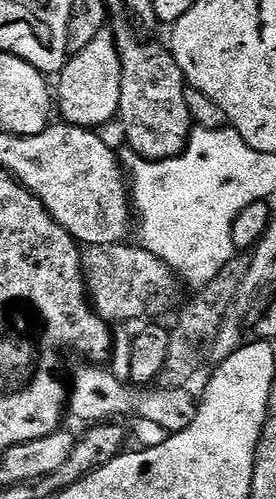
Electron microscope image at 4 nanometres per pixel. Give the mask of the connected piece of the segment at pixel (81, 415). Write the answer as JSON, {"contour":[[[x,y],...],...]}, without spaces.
{"contour":[[[84,366],[88,368],[80,368],[76,372],[76,377],[73,378],[72,384],[70,380],[70,412],[77,416],[80,420],[92,420],[88,422],[108,422],[111,421],[113,418],[120,418],[116,416],[141,416],[142,419],[145,420],[148,424],[153,424],[156,428],[161,428],[164,431],[164,434],[171,434],[173,432],[181,432],[182,430],[186,430],[186,426],[190,426],[190,422],[194,422],[194,418],[196,417],[196,410],[198,407],[198,400],[197,397],[194,395],[191,396],[190,393],[187,391],[189,390],[187,387],[181,386],[178,388],[165,388],[163,386],[157,387],[157,392],[148,392],[152,390],[145,390],[143,387],[140,386],[133,386],[131,383],[124,383],[119,381],[118,378],[114,376],[111,370],[104,366]]]}

